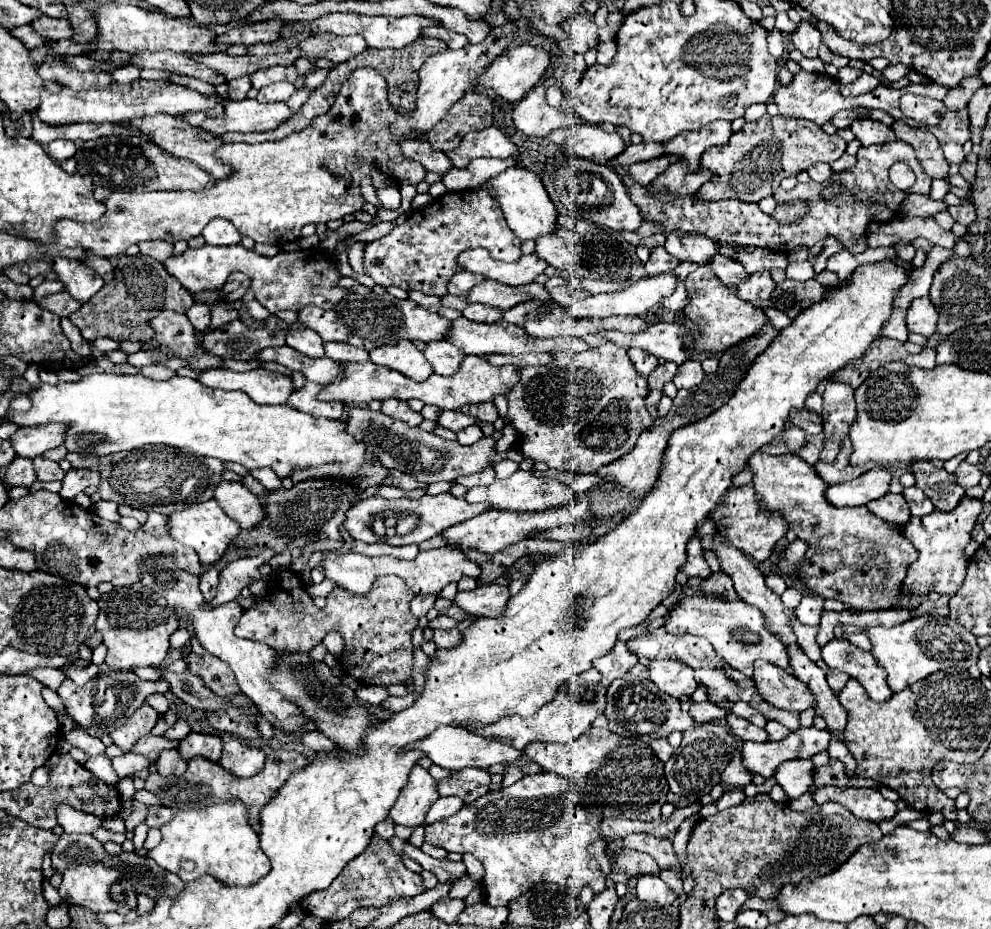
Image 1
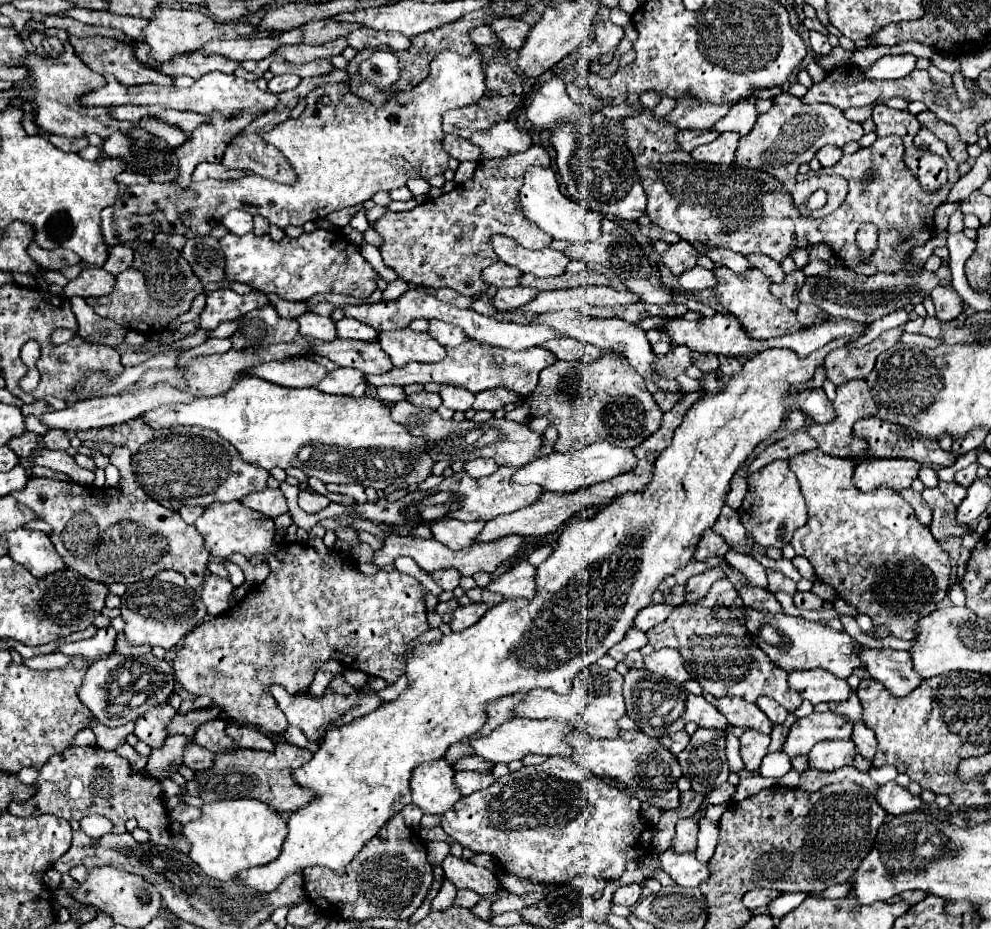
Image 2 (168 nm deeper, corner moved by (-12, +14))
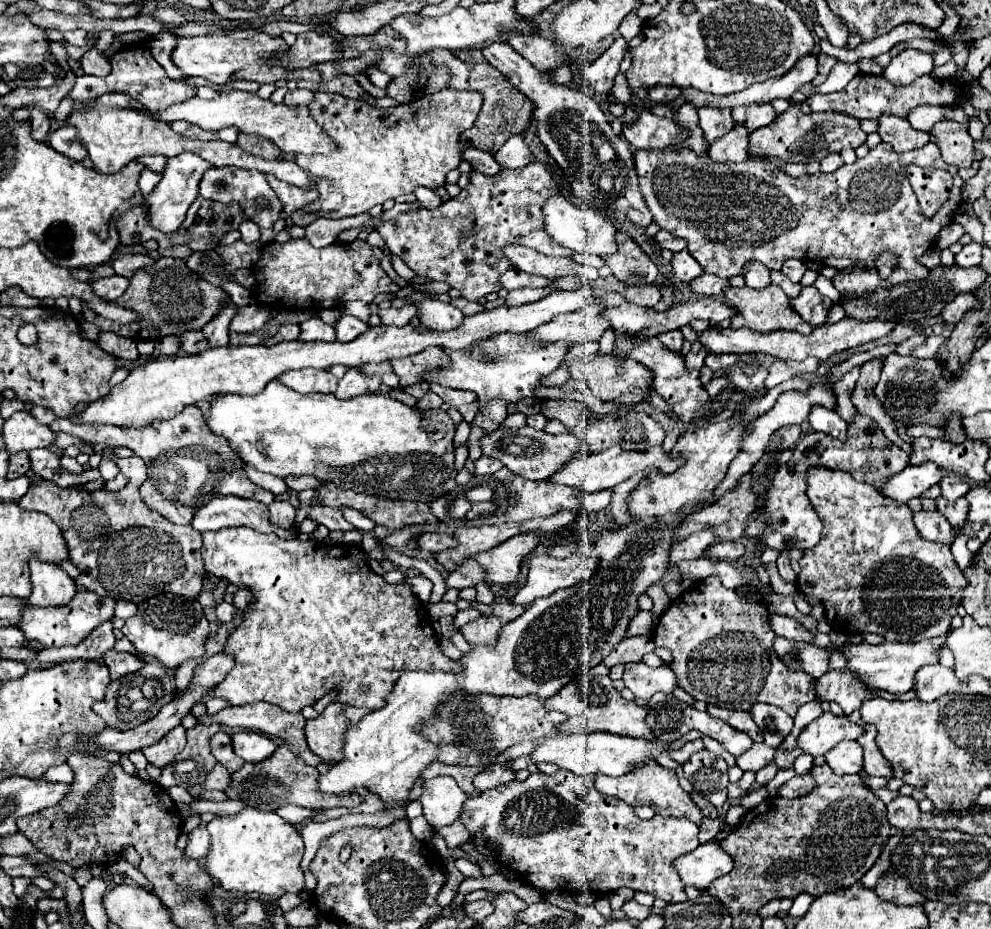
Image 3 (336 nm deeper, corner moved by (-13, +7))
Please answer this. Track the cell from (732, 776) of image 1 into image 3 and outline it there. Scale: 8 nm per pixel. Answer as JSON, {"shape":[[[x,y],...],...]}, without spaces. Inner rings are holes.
{"shape":[[[754,743],[744,755],[736,757],[736,765],[742,769],[742,771],[760,771],[762,767],[766,767],[768,763],[774,761],[774,755],[776,755],[776,749],[772,747],[766,747],[764,743]]]}

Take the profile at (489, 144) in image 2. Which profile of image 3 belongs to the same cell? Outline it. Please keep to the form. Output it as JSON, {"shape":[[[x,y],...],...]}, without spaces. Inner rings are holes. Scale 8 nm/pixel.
{"shape":[[[512,135],[496,153],[494,153],[496,161],[502,167],[508,169],[520,169],[530,165],[530,161],[534,161],[534,155],[530,151],[530,147],[524,143],[524,139],[520,135]]]}

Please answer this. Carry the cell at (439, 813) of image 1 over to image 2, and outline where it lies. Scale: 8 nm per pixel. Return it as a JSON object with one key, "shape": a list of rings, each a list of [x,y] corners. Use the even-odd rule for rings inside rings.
{"shape":[[[457,772],[455,774],[455,786],[459,788],[461,796],[469,796],[473,792],[485,790],[495,780],[497,778],[493,774],[481,774],[481,772]]]}

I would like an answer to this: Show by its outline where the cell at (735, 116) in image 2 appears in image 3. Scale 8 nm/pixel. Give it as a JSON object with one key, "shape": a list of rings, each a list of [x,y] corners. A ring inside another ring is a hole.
{"shape":[[[762,103],[762,105],[742,105],[742,107],[736,107],[732,111],[736,123],[746,123],[746,127],[750,131],[756,131],[764,125],[770,125],[778,113],[774,111],[774,107],[770,103]]]}

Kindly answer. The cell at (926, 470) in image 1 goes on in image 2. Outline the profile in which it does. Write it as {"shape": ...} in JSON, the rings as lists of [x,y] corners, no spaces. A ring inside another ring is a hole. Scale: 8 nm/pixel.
{"shape":[[[939,482],[939,490],[957,506],[963,502],[963,498],[967,496],[967,488],[957,484],[957,482]]]}

